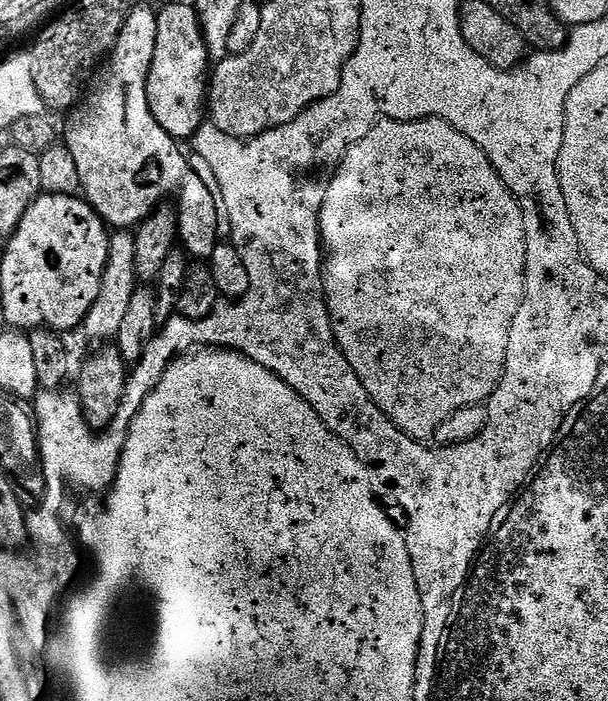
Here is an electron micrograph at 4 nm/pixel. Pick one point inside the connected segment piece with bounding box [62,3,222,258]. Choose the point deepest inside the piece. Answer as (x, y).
(126, 163)

